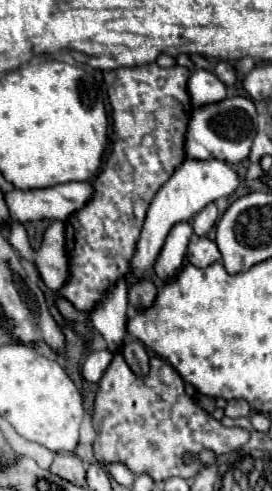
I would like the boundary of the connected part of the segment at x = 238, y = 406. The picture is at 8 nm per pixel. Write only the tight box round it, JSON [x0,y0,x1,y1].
[224,400,251,418]

